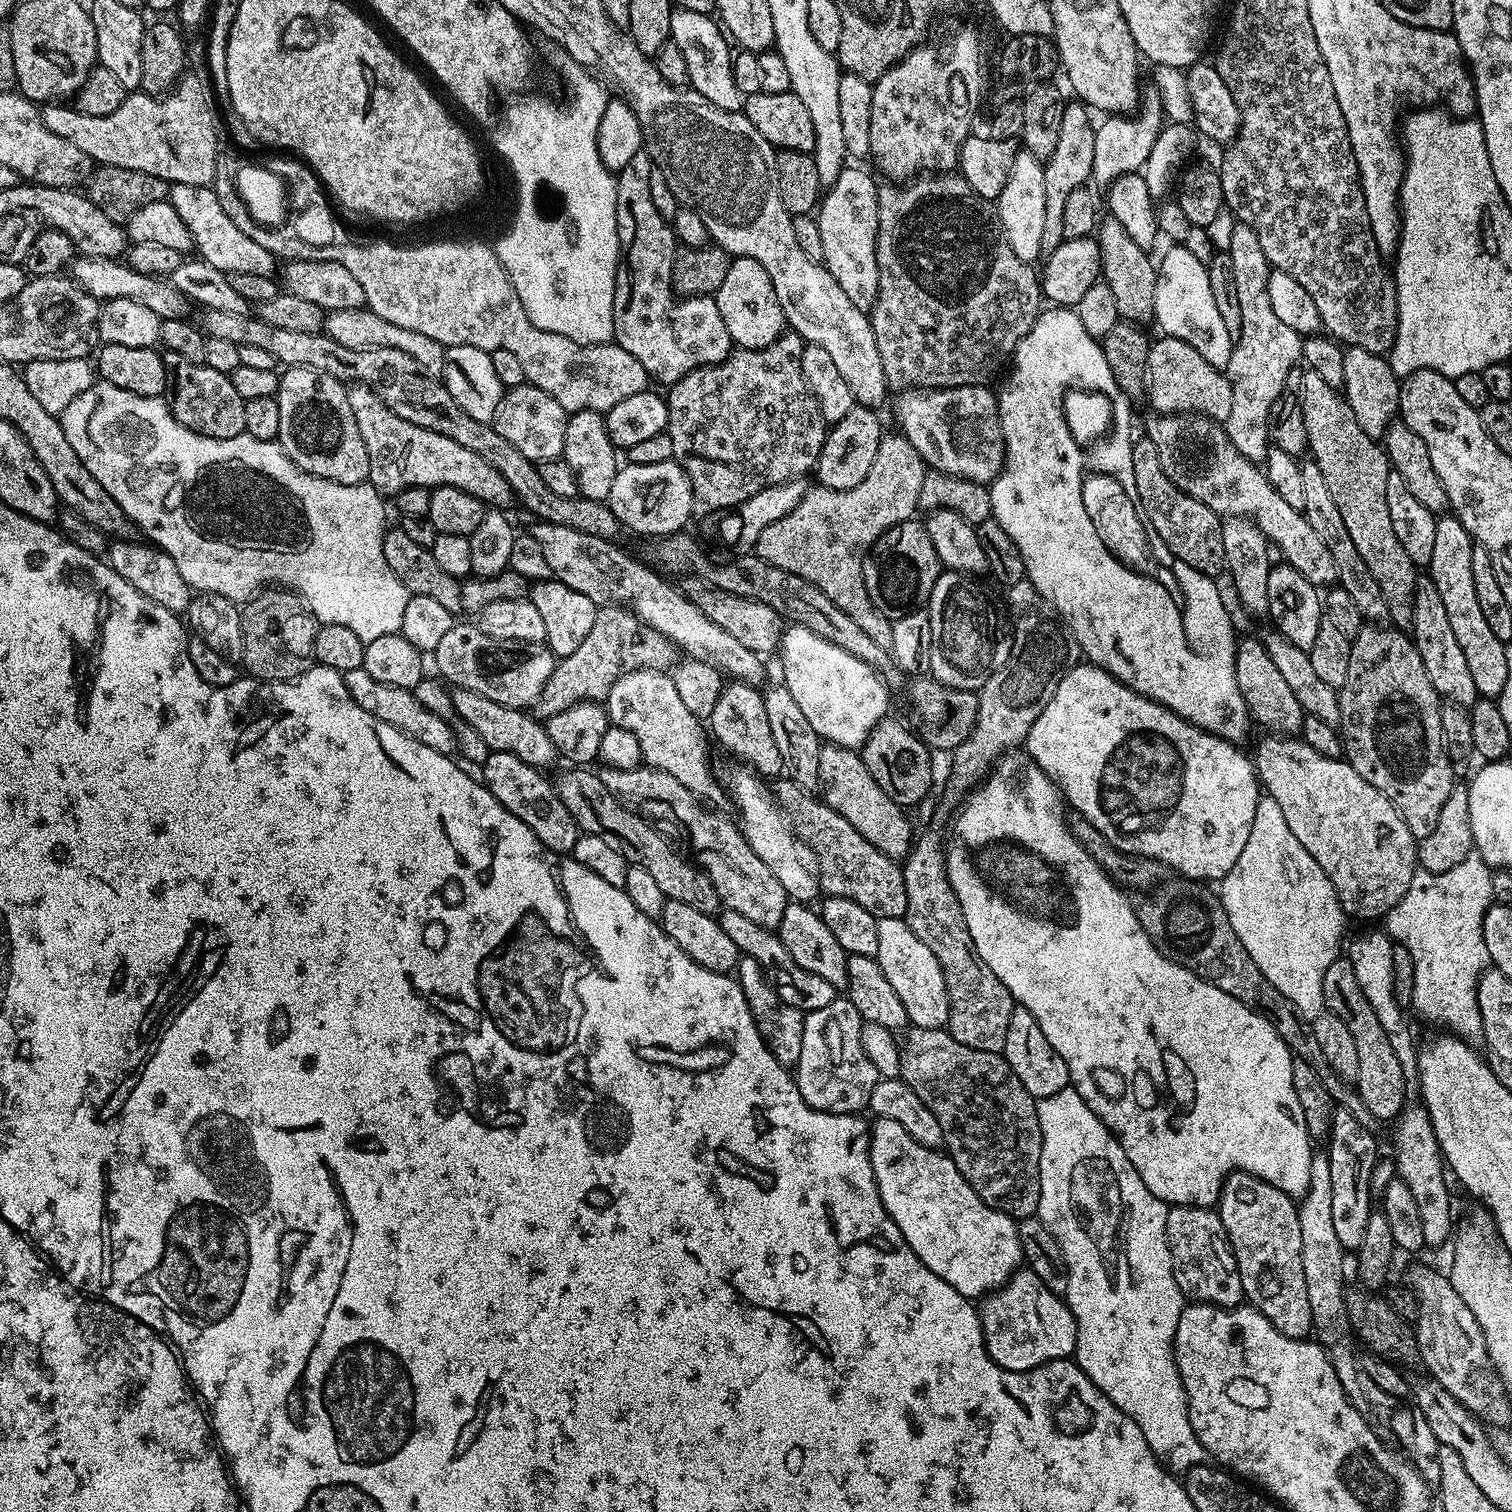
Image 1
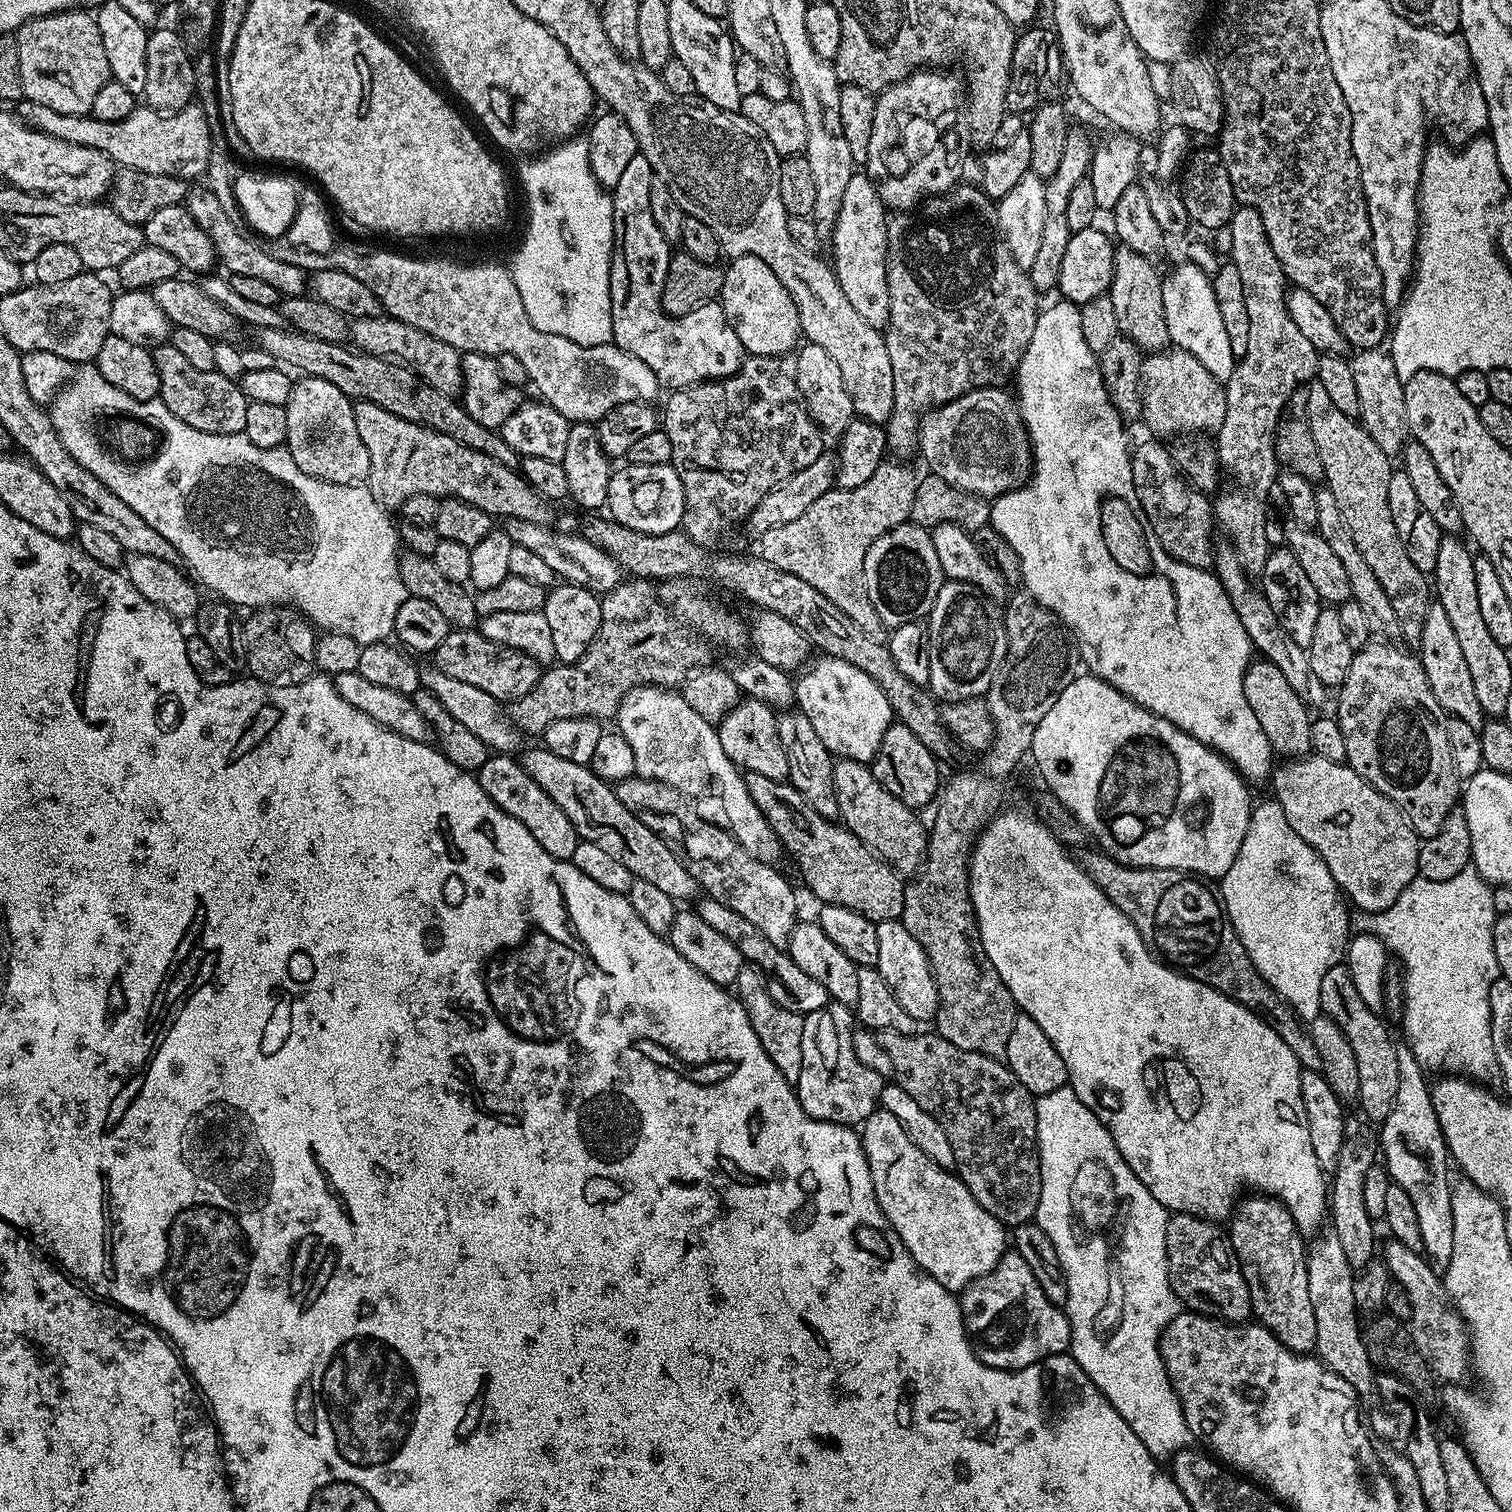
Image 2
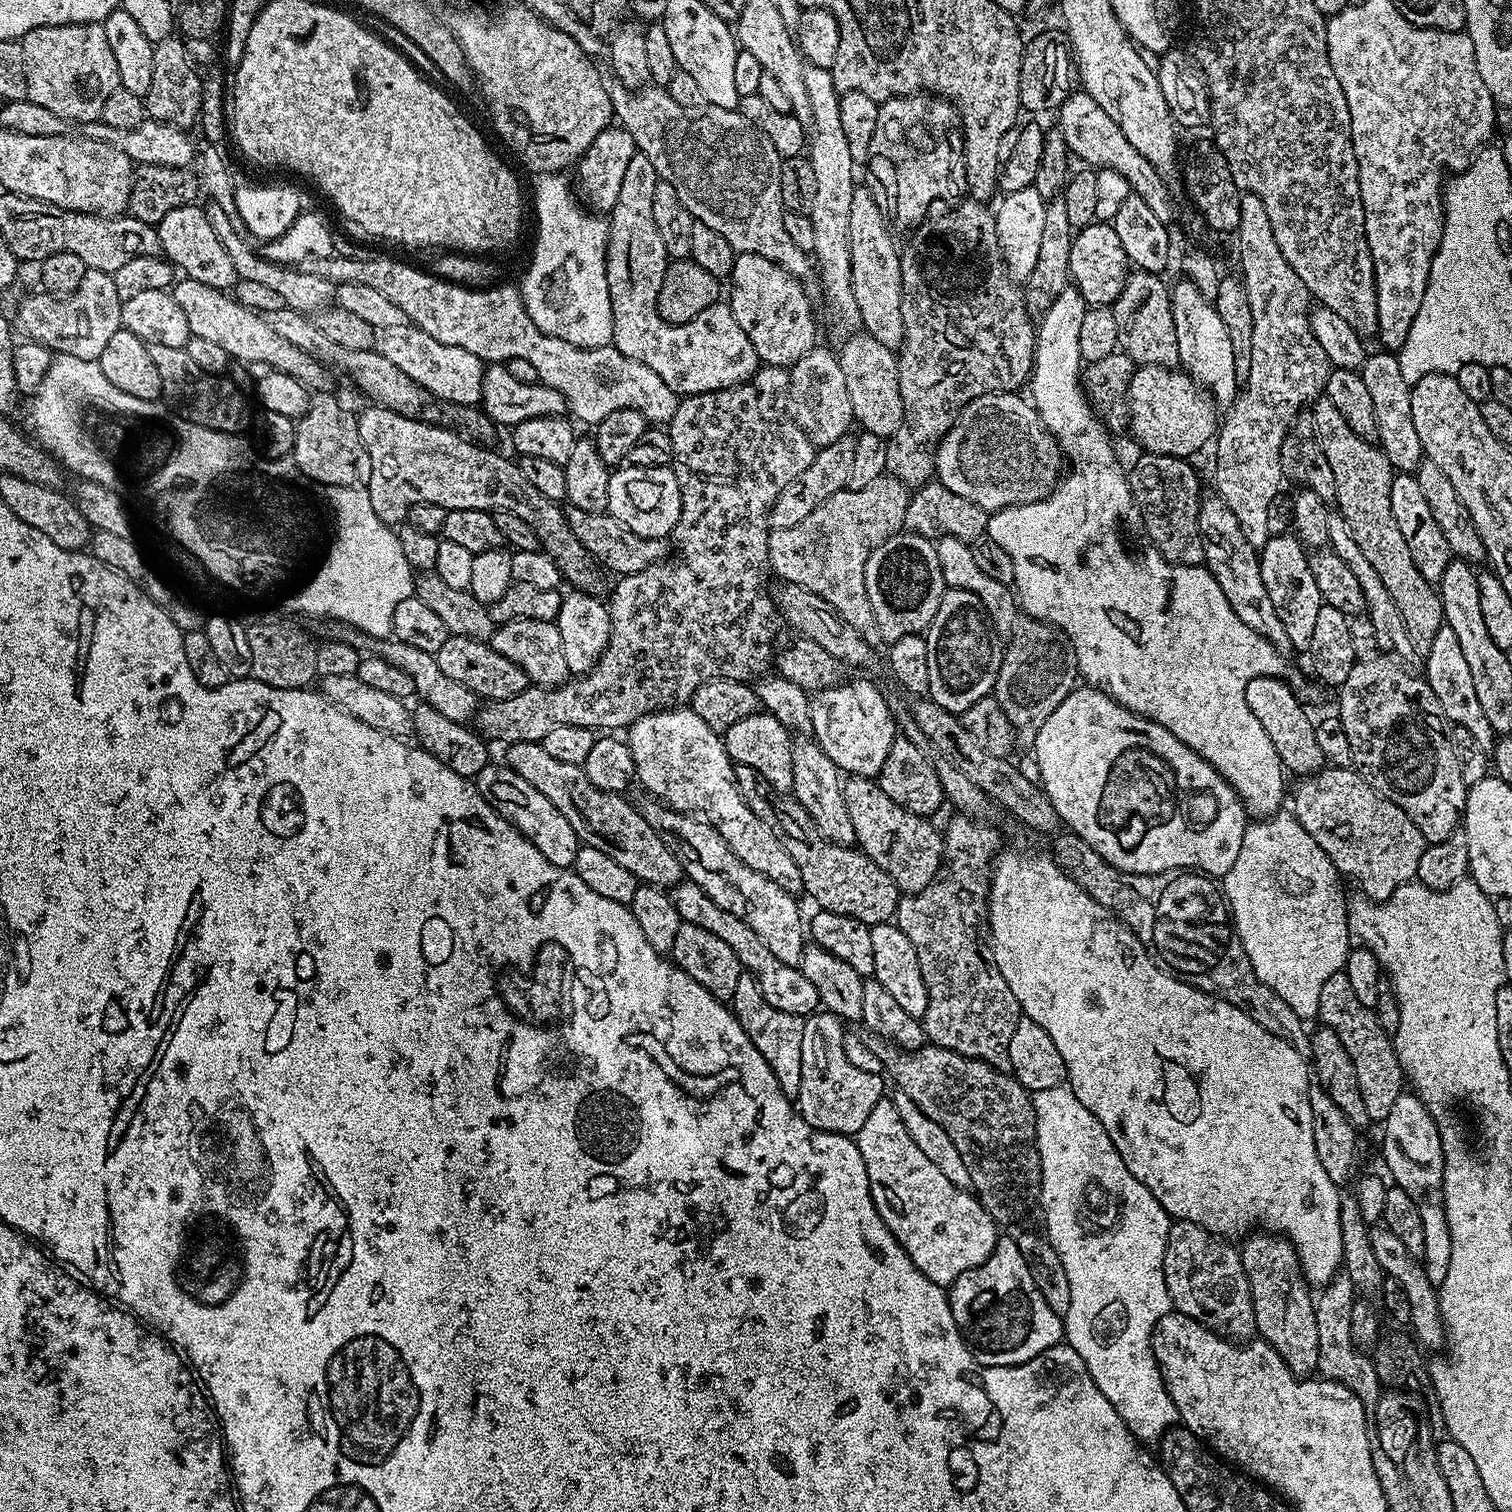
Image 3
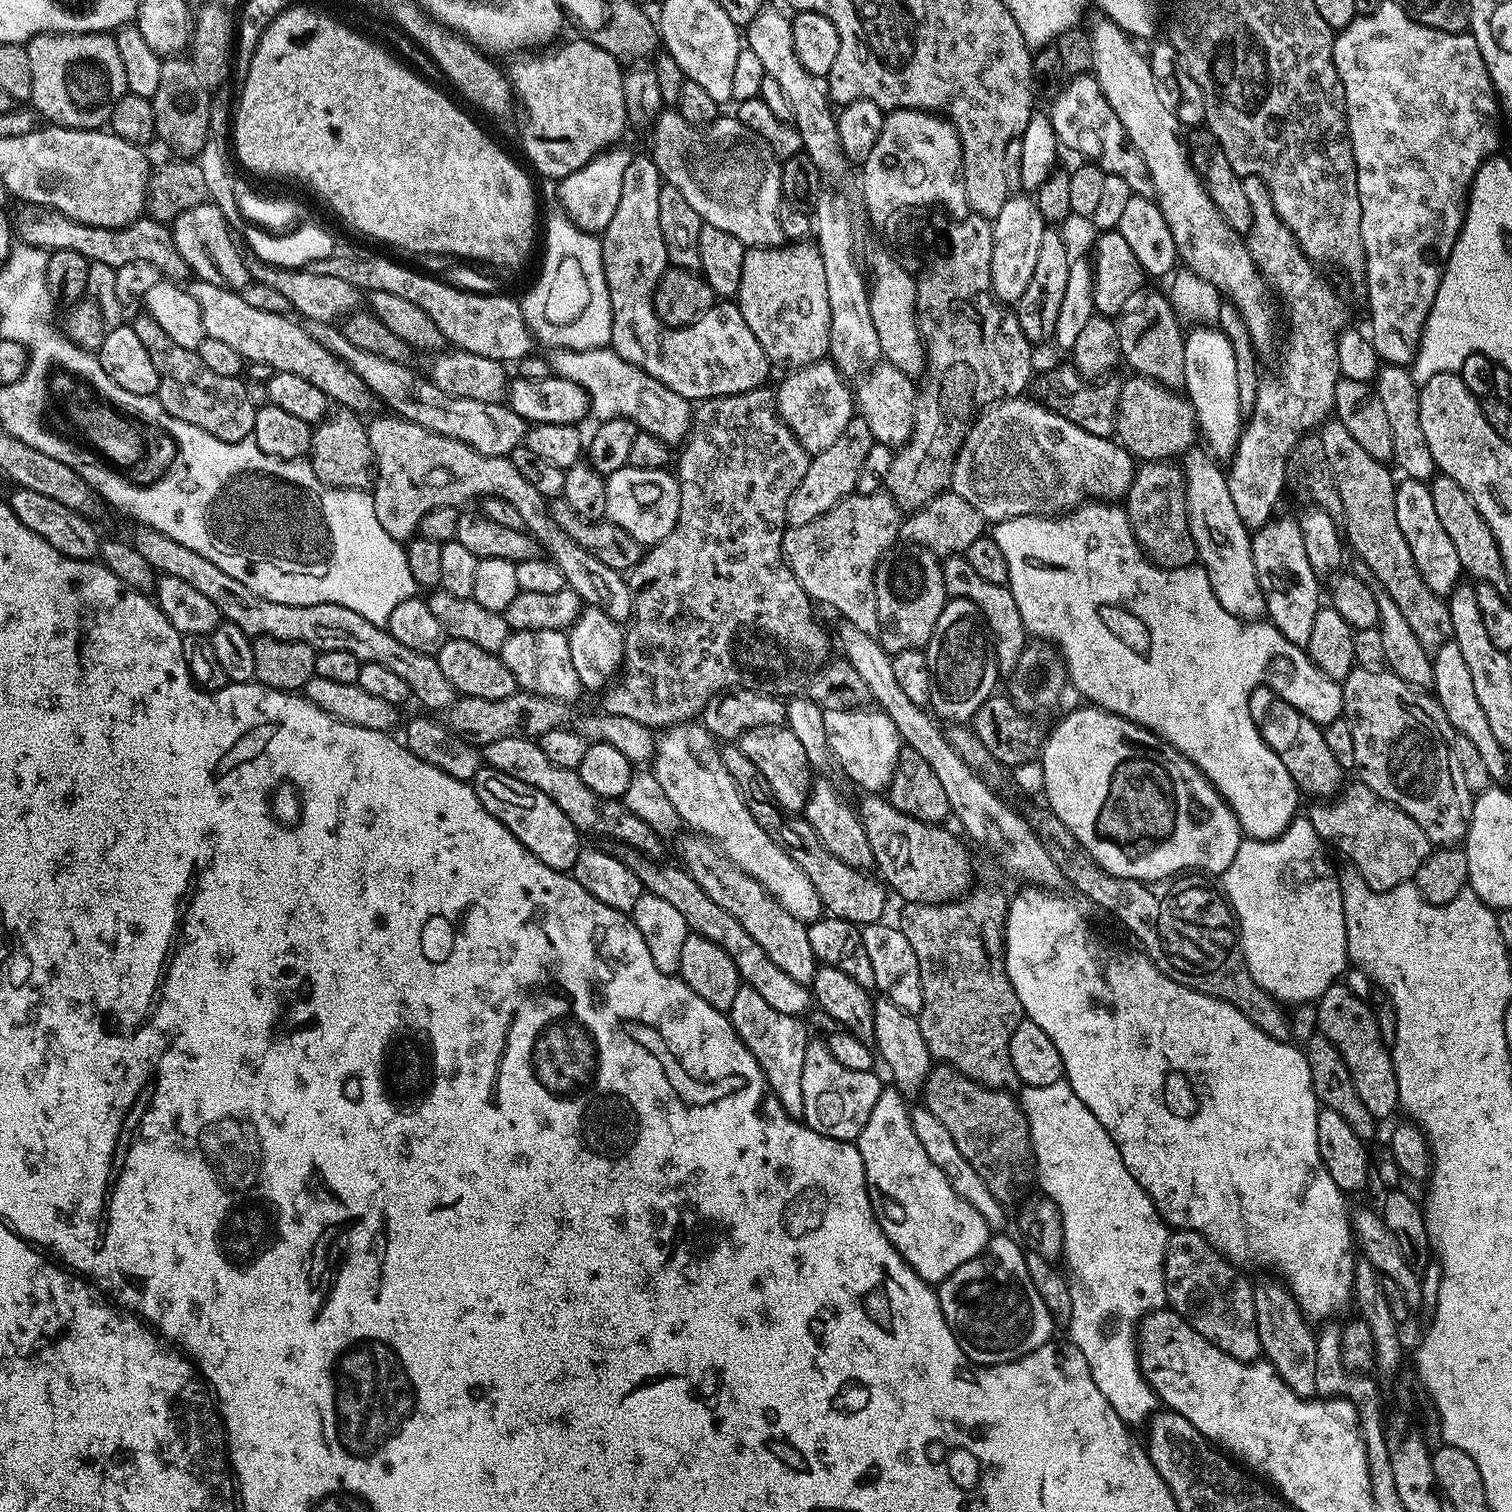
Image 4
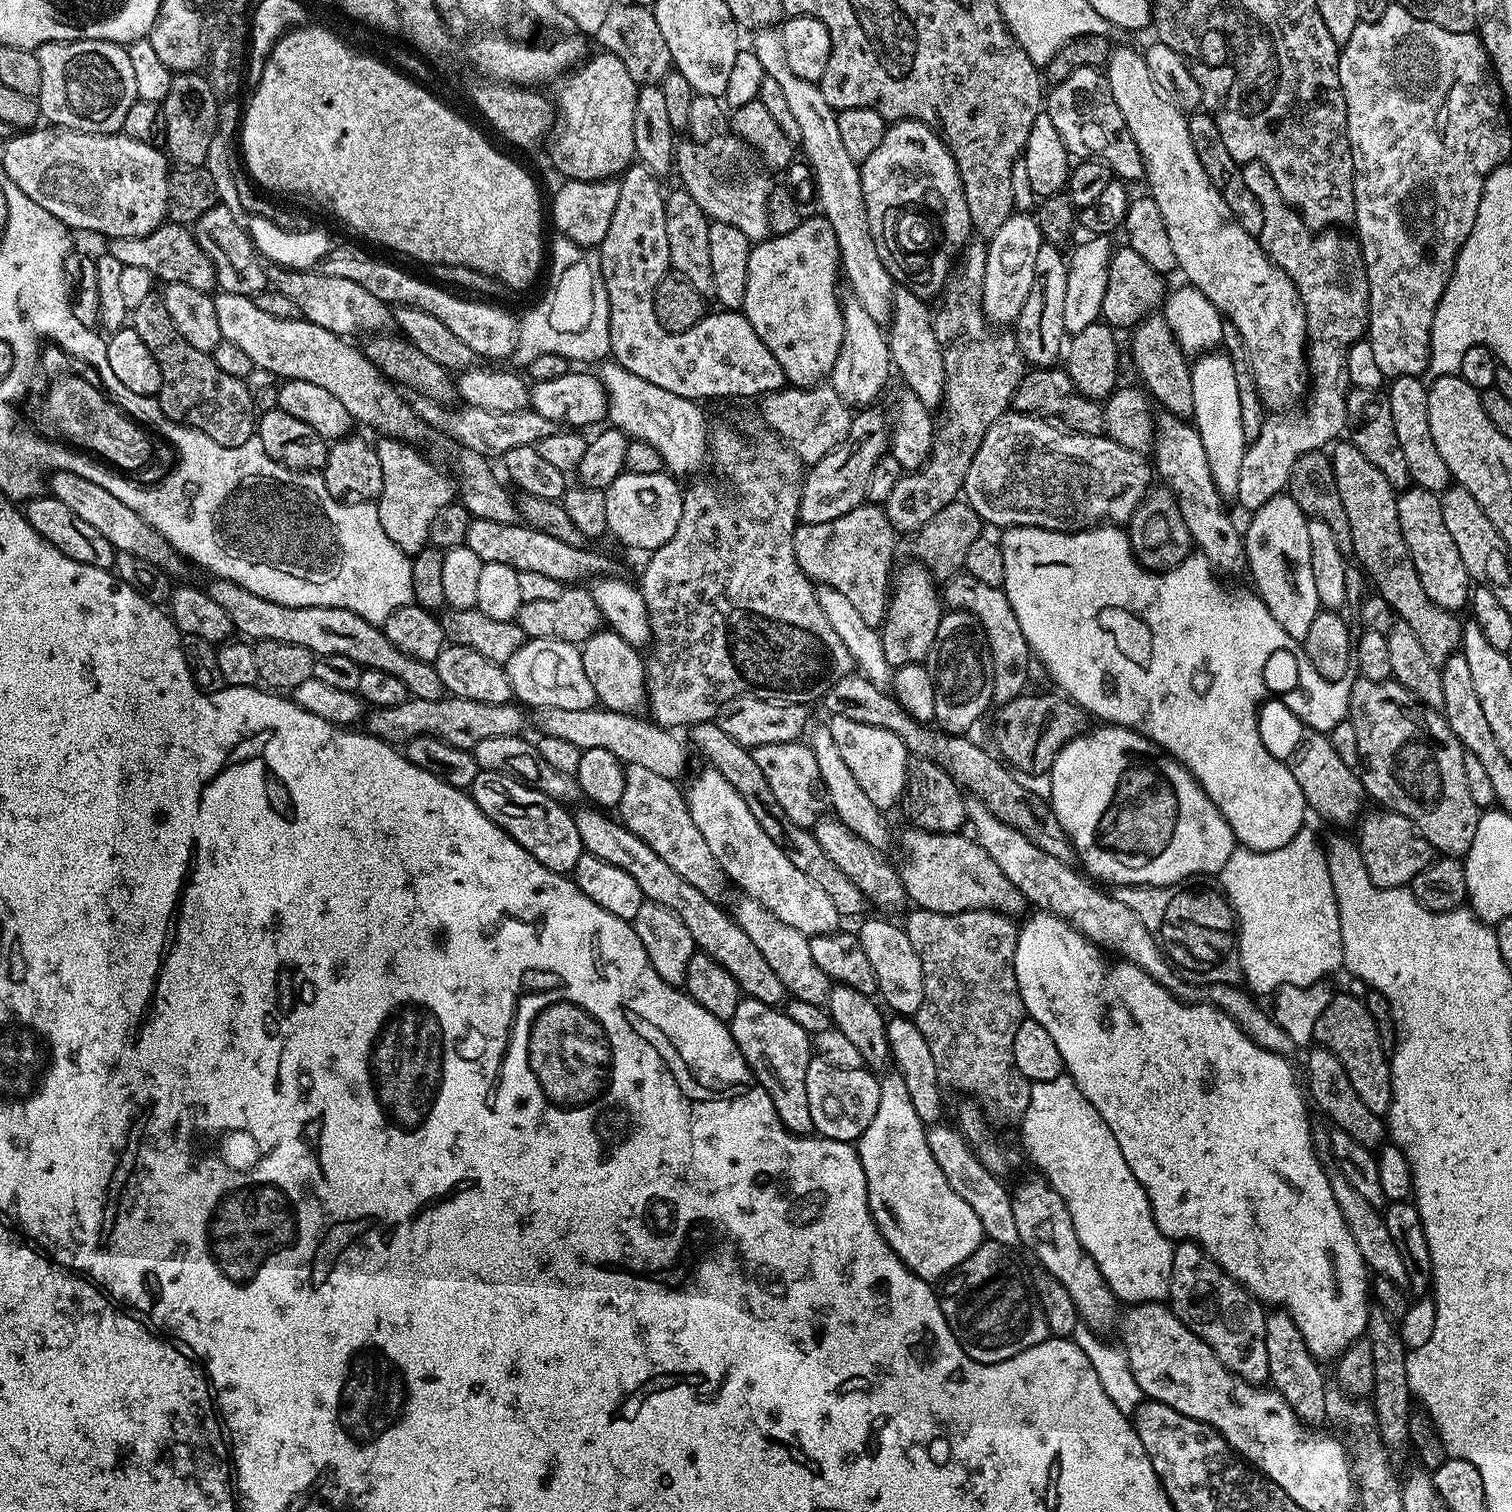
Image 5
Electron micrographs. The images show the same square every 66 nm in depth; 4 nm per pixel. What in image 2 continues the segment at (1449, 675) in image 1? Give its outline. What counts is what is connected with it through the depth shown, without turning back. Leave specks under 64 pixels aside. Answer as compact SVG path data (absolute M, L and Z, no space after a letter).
M1439 602L1429 603L1426 622L1422 626L1418 655L1420 665L1426 670L1430 690L1434 690L1434 698L1438 698L1441 710L1448 716L1462 718L1462 722L1474 726L1477 730L1483 728L1486 717L1478 702L1474 681L1470 678L1470 669L1466 666L1466 658L1462 655L1462 645L1454 634L1454 626L1450 626L1446 610L1442 610Z

